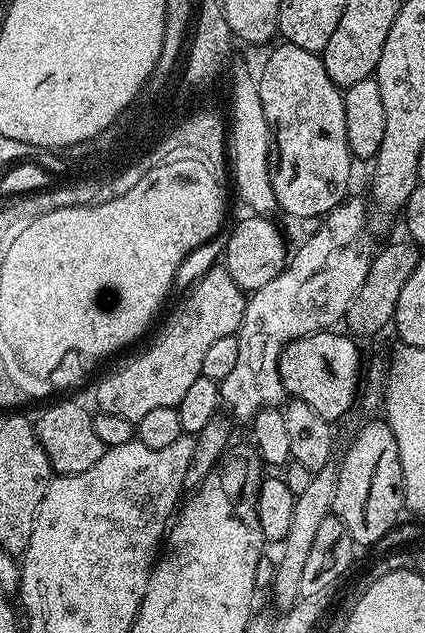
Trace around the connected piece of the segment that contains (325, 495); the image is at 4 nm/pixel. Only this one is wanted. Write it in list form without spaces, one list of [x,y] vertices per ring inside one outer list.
[[[330,465],[310,474],[307,489],[299,493],[295,501],[295,517],[291,517],[291,529],[280,548],[281,560],[277,563],[277,572],[273,575],[273,595],[282,609],[288,609],[298,600],[299,581],[303,581],[303,565],[307,565],[307,556],[311,554],[311,545],[317,536],[319,525],[333,510],[335,489],[337,488],[337,467]]]

